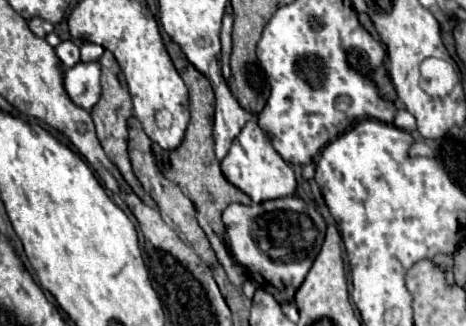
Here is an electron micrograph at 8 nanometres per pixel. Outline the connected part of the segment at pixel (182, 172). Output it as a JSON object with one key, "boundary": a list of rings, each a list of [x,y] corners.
{"boundary":[[[168,41],[166,43],[166,51],[168,55],[172,57],[172,63],[176,67],[176,71],[180,73],[180,77],[184,79],[186,87],[188,87],[188,93],[190,93],[190,123],[188,123],[188,129],[186,129],[186,135],[184,135],[184,141],[178,149],[170,151],[168,153],[168,169],[164,171],[164,175],[178,183],[178,187],[182,189],[182,193],[194,203],[196,207],[196,219],[198,219],[198,225],[204,229],[220,265],[224,267],[228,279],[232,281],[232,285],[236,289],[242,289],[244,281],[248,279],[246,275],[246,269],[242,269],[242,265],[236,265],[234,257],[230,255],[228,251],[228,245],[220,239],[224,237],[224,223],[220,219],[220,213],[224,211],[226,205],[230,203],[244,203],[244,205],[250,205],[250,197],[246,197],[238,187],[234,187],[220,171],[220,161],[216,159],[214,155],[214,139],[212,139],[212,119],[214,119],[214,91],[210,87],[210,81],[206,79],[206,75],[202,75],[180,51],[180,47],[174,43],[174,41]]]}

